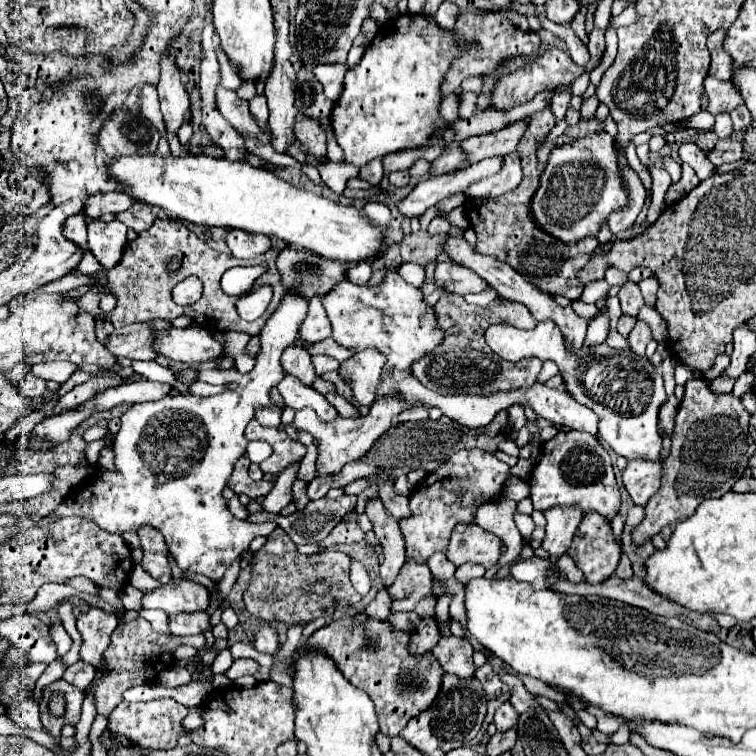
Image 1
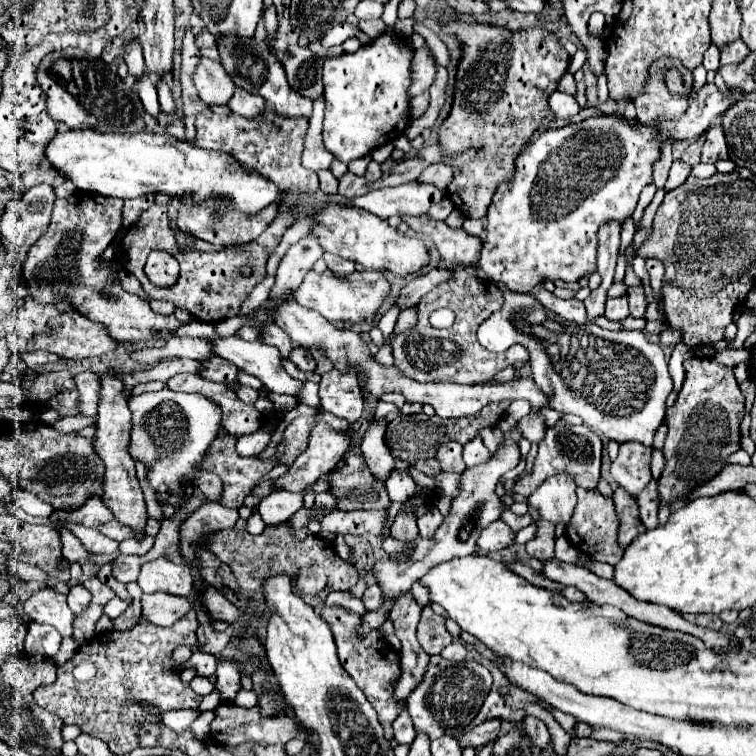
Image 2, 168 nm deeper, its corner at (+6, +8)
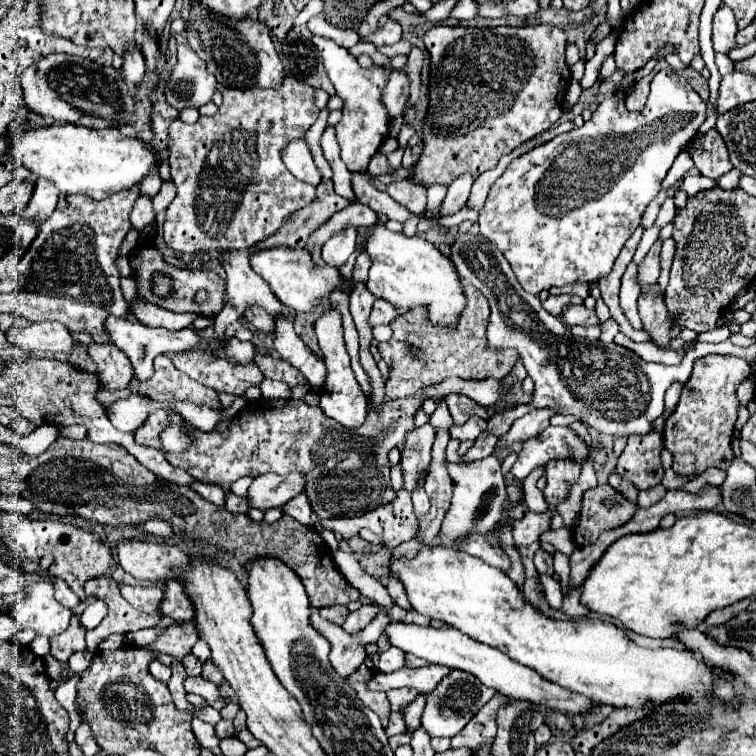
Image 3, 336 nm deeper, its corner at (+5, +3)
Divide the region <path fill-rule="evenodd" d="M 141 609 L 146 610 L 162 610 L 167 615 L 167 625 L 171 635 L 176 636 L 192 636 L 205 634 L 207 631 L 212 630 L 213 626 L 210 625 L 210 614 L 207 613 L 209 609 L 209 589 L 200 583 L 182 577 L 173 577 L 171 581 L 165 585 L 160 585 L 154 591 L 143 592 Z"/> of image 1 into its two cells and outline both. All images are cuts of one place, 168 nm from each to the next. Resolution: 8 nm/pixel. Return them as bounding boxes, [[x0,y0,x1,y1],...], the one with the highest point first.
[[141,576,209,616],[167,611,212,636]]

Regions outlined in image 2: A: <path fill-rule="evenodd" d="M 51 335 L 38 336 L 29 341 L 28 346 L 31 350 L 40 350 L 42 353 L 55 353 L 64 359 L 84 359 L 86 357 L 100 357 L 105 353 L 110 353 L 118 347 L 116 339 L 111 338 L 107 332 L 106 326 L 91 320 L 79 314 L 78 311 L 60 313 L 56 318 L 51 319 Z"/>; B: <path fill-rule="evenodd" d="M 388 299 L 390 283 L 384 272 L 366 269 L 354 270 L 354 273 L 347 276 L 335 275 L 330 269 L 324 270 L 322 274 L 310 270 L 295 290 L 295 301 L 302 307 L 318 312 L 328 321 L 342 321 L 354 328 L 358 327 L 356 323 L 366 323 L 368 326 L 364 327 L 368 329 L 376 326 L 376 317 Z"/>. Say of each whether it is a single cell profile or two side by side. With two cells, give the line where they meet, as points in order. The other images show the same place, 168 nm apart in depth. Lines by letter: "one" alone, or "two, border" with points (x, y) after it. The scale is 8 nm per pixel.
A: one
B: one

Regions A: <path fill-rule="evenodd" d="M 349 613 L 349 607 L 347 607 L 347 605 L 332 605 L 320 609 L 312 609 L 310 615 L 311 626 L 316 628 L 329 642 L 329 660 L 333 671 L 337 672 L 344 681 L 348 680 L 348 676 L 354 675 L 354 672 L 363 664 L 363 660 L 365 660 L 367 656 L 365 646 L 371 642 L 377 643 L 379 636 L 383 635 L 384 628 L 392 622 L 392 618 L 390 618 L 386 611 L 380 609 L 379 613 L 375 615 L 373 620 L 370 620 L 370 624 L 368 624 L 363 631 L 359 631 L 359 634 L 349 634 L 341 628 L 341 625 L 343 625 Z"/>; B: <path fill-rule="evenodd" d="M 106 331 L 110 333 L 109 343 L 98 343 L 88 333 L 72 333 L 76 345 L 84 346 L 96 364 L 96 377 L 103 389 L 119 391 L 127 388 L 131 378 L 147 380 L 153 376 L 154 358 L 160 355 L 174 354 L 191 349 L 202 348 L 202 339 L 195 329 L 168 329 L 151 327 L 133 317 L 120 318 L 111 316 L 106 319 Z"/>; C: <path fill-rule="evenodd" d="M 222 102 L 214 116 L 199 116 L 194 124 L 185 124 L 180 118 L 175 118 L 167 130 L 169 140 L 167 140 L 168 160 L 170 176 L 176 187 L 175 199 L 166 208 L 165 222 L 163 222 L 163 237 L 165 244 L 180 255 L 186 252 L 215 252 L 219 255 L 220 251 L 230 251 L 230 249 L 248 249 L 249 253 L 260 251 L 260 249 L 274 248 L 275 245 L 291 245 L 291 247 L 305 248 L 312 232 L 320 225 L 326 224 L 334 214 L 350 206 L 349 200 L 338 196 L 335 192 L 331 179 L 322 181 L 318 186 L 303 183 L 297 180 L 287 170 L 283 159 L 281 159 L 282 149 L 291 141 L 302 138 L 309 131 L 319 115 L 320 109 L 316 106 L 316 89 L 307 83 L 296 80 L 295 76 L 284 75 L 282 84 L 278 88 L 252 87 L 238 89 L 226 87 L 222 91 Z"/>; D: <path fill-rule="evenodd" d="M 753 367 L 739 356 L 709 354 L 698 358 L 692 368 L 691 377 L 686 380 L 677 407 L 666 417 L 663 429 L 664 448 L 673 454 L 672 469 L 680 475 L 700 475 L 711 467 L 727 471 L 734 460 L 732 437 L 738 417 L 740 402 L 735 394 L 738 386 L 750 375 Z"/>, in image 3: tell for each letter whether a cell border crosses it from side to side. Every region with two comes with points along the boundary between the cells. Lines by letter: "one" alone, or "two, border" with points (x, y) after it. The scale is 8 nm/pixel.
A: two, border (318, 609), (317, 611), (324, 618), (340, 625)
B: two, border (109, 341), (126, 356), (131, 364), (134, 376)
C: two, border (316, 186), (315, 195), (311, 201), (295, 211), (274, 233), (254, 243), (248, 249)
D: one

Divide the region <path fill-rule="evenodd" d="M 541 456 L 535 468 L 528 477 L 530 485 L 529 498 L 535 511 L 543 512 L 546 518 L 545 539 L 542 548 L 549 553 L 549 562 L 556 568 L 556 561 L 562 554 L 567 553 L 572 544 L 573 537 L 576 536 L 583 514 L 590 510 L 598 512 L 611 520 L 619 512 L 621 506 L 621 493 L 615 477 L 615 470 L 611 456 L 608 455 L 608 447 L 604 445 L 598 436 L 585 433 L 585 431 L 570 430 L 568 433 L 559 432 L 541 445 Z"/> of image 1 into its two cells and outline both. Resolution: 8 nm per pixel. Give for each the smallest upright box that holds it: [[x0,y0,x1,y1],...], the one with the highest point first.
[[528,431,621,520],[542,504,584,568]]

